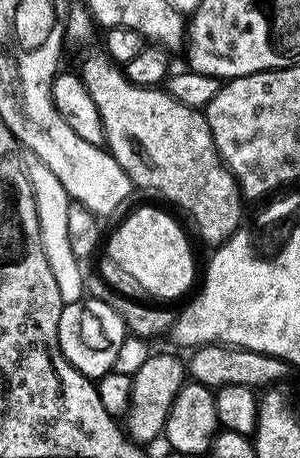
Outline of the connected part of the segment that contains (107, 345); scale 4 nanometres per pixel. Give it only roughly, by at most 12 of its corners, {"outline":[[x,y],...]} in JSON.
{"outline":[[103,300],[63,307],[60,350],[91,378],[113,369],[126,324]]}

